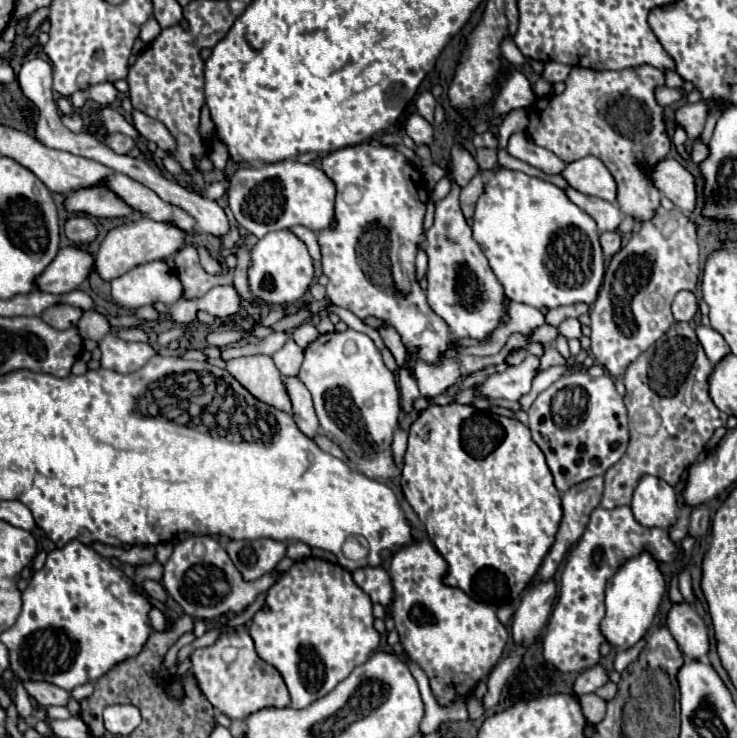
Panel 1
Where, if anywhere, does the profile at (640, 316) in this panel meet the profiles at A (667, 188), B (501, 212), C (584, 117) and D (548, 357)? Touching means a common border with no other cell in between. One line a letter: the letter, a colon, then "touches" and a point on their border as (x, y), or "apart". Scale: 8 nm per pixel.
A: touches (680, 209)
B: touches (601, 283)
C: touches (649, 219)
D: apart

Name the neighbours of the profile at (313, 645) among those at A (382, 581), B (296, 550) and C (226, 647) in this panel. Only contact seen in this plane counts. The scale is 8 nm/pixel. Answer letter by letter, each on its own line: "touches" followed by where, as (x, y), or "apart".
A: touches (361, 589)
B: touches (303, 557)
C: touches (269, 664)

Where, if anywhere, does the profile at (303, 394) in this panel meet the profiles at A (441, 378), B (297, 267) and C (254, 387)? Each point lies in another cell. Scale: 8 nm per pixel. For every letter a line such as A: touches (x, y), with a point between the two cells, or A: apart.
A: apart
B: apart
C: touches (287, 394)

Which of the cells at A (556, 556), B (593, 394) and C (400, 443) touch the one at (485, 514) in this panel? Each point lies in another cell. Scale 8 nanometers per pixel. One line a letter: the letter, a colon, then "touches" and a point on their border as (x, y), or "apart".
A: touches (552, 542)
B: touches (545, 459)
C: touches (405, 449)

